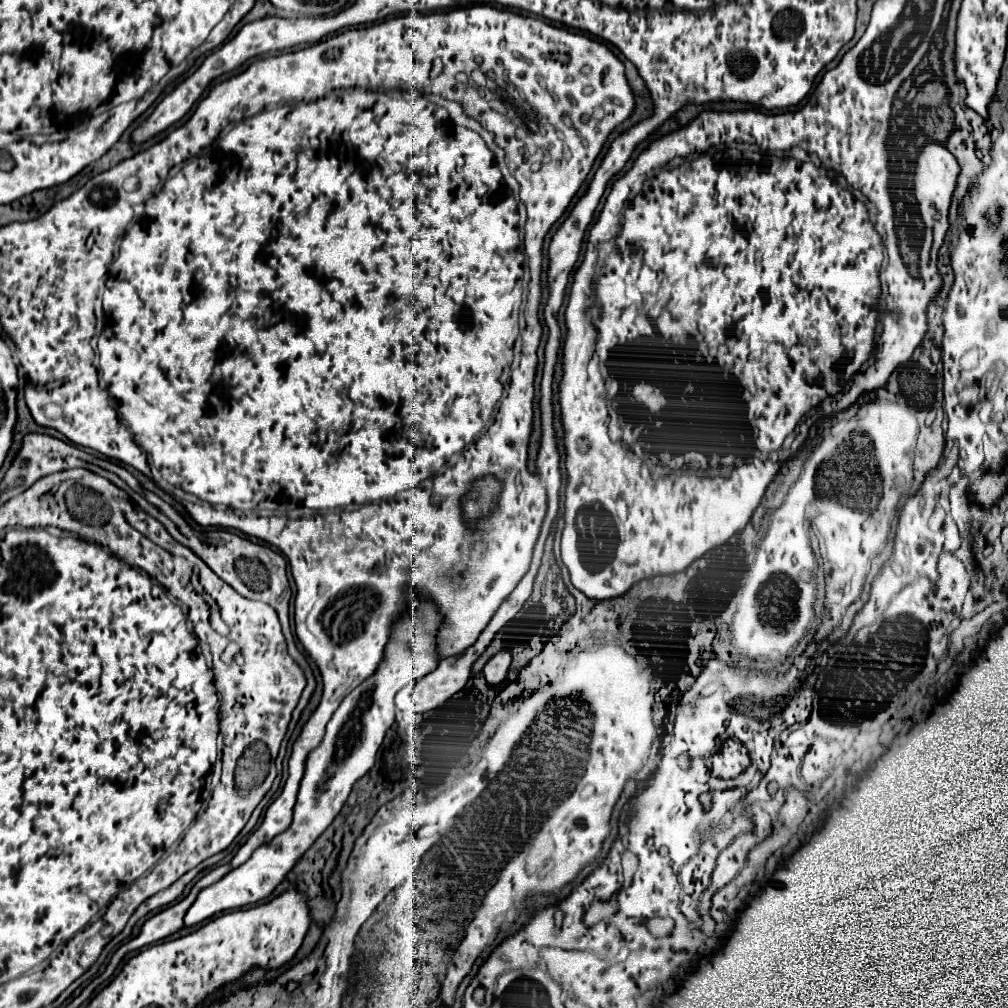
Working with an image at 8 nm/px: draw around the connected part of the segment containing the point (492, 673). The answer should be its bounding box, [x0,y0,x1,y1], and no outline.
[484,651,510,685]

